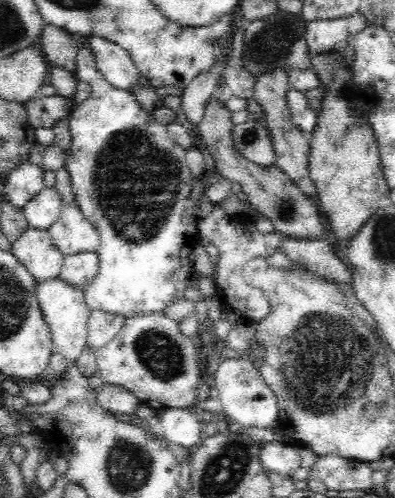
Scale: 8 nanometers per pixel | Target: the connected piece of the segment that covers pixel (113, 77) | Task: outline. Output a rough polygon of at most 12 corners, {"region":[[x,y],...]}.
{"region":[[89,37],[96,69],[114,88],[142,80],[129,53]]}

